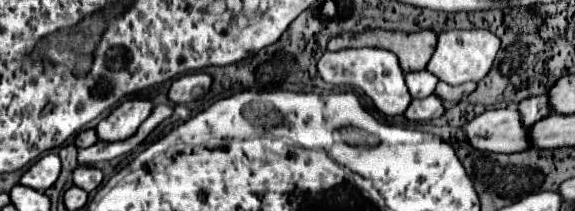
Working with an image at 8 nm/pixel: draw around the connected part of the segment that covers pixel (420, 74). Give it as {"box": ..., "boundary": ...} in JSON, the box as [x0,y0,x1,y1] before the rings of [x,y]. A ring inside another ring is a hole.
{"box":[406,71,438,99],"boundary":[[[414,71],[414,73],[406,73],[406,85],[410,89],[410,95],[414,99],[422,99],[434,93],[438,83],[438,77],[432,75],[430,71]]]}

